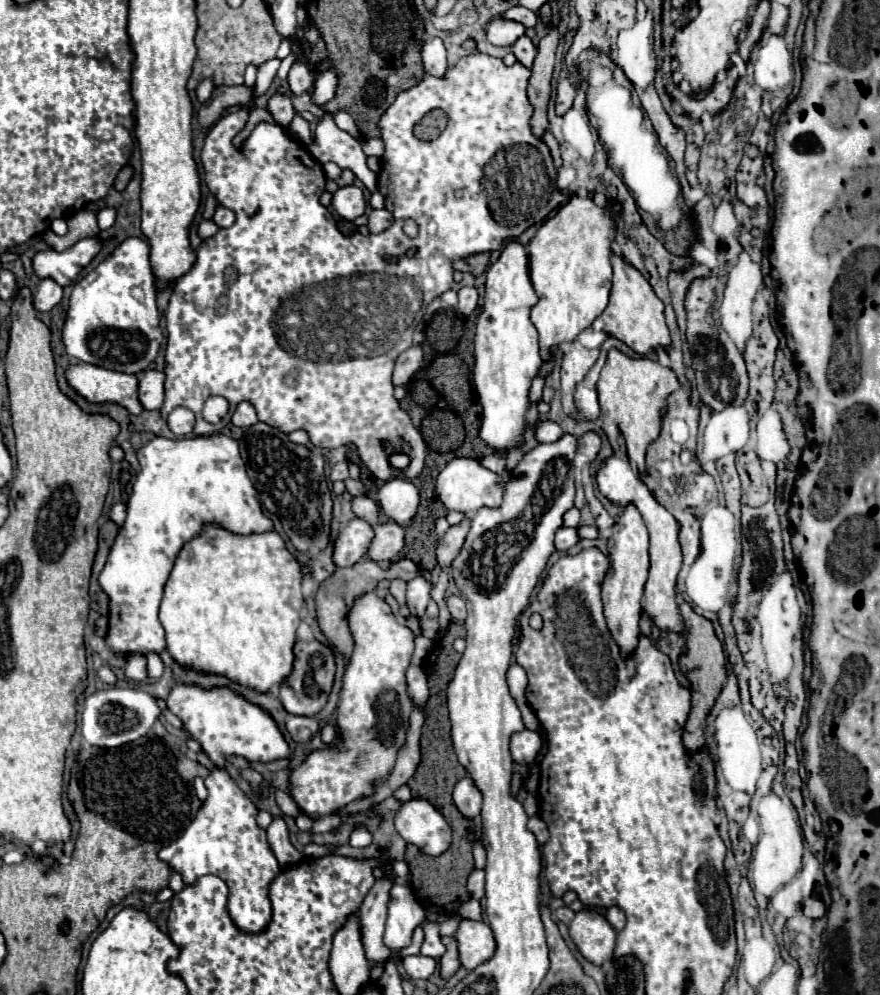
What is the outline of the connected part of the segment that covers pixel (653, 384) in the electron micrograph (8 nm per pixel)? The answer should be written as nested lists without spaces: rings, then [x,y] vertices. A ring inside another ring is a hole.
[[[612,348],[600,372],[596,390],[598,390],[598,400],[600,400],[600,412],[602,412],[600,414],[602,430],[608,436],[610,444],[616,444],[616,436],[618,432],[622,432],[626,438],[628,458],[634,460],[640,472],[646,472],[644,454],[646,454],[648,444],[652,444],[658,438],[662,408],[666,406],[666,396],[678,390],[678,380],[674,372],[666,366],[660,366],[656,360],[630,358],[624,352]]]

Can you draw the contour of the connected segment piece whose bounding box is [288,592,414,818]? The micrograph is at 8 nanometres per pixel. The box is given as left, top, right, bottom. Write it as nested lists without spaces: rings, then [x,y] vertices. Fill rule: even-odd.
[[[374,592],[362,596],[354,604],[348,614],[348,624],[354,634],[354,652],[342,676],[342,688],[338,694],[336,722],[340,742],[326,750],[312,750],[306,760],[290,772],[290,796],[300,812],[312,818],[330,816],[354,800],[372,796],[376,792],[374,786],[390,776],[398,752],[406,744],[406,736],[398,736],[394,748],[378,748],[378,744],[374,744],[374,700],[378,700],[382,692],[394,692],[398,704],[402,704],[402,724],[410,724],[410,712],[414,708],[406,684],[406,670],[414,652],[412,630],[398,624],[390,606]],[[358,752],[366,752],[366,768],[358,768]]]

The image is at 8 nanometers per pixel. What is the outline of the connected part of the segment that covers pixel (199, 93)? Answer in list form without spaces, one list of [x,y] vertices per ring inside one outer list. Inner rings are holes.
[[[212,78],[202,80],[202,82],[200,82],[200,84],[198,84],[196,88],[196,96],[198,101],[206,102],[208,98],[210,98],[212,90],[214,90],[214,84],[212,84]]]

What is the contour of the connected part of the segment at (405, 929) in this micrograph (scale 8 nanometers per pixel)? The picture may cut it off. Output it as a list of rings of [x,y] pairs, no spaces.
[[[394,884],[390,890],[388,902],[388,930],[384,934],[384,942],[390,950],[400,950],[410,946],[412,932],[418,924],[424,922],[424,908],[414,898],[408,886]]]

